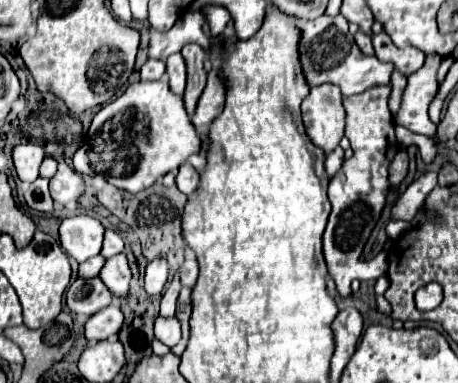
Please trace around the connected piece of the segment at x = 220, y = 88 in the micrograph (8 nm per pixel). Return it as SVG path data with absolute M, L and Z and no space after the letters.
M212 69L208 73L208 83L196 105L196 111L190 115L190 121L200 137L204 137L204 131L222 113L222 109L224 109L224 85L216 77L216 69Z

